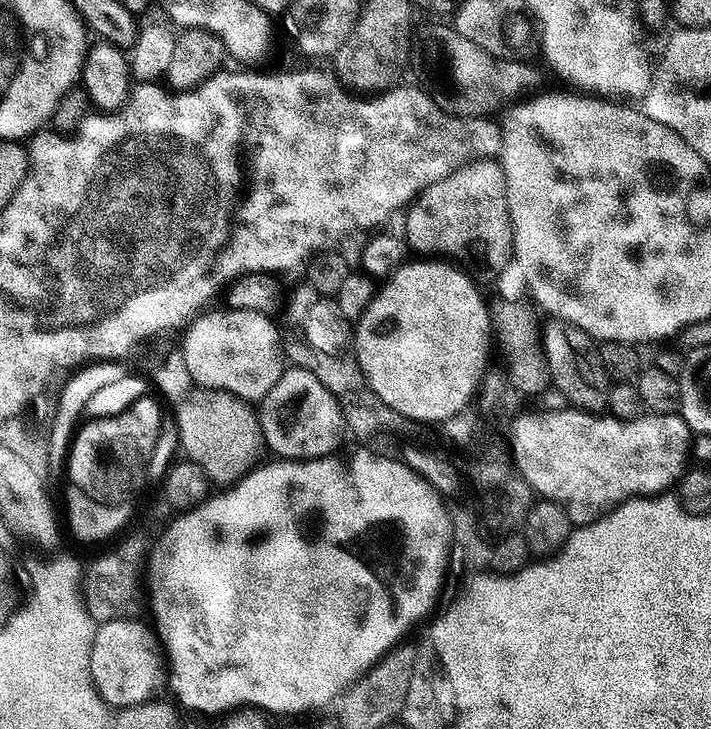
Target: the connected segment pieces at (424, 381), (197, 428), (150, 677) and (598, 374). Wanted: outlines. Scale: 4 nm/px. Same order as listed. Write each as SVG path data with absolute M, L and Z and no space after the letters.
M412 258L400 265L383 281L383 284L376 289L376 295L373 296L370 306L360 316L360 319L354 324L354 351L356 361L360 371L364 373L366 382L390 410L402 414L410 422L421 420L424 424L436 424L445 422L454 418L455 415L463 413L468 408L467 404L473 403L474 397L480 391L480 383L484 377L484 372L490 366L488 355L492 352L492 340L494 344L494 316L488 313L488 304L484 301L484 296L479 292L477 281L465 269L449 262L444 258Z
M193 387L181 404L175 405L174 419L179 447L189 460L198 462L216 486L232 486L257 467L260 451L265 451L260 418L251 403L217 388Z
M140 618L106 620L96 629L90 650L90 674L98 694L113 710L148 703L157 695L156 687L165 679L162 649L153 629L145 624Z
M548 318L542 324L540 343L544 347L546 362L550 366L552 387L566 394L571 407L593 414L603 413L608 406L610 378L600 361L597 341L578 330L578 326L567 324L564 320Z

